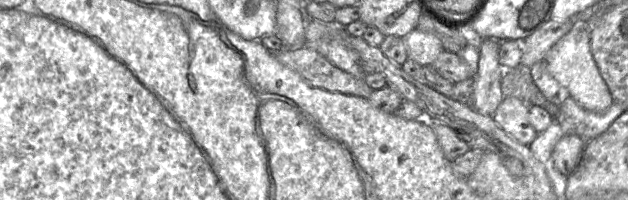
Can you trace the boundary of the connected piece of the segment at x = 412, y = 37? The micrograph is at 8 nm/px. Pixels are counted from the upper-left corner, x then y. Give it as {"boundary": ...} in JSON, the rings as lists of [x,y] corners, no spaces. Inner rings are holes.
{"boundary":[[[414,29],[403,37],[408,58],[420,66],[432,65],[444,50],[441,40],[434,34]]]}

